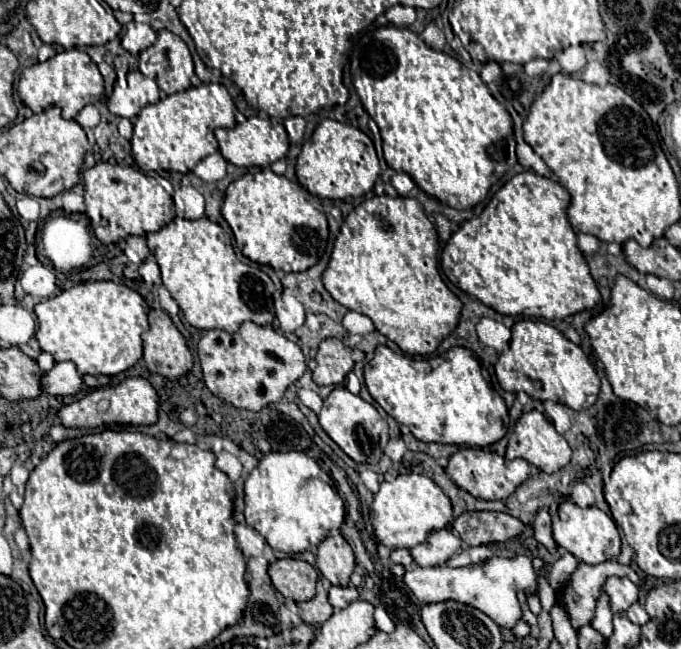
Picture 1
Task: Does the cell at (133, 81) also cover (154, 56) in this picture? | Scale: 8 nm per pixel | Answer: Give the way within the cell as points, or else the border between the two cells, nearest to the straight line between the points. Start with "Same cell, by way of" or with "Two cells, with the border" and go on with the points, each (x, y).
Two cells, with the border (138, 70), (142, 74), (144, 74), (144, 76), (147, 76), (148, 78), (155, 80), (156, 84), (158, 85), (158, 88), (162, 91), (162, 94)

